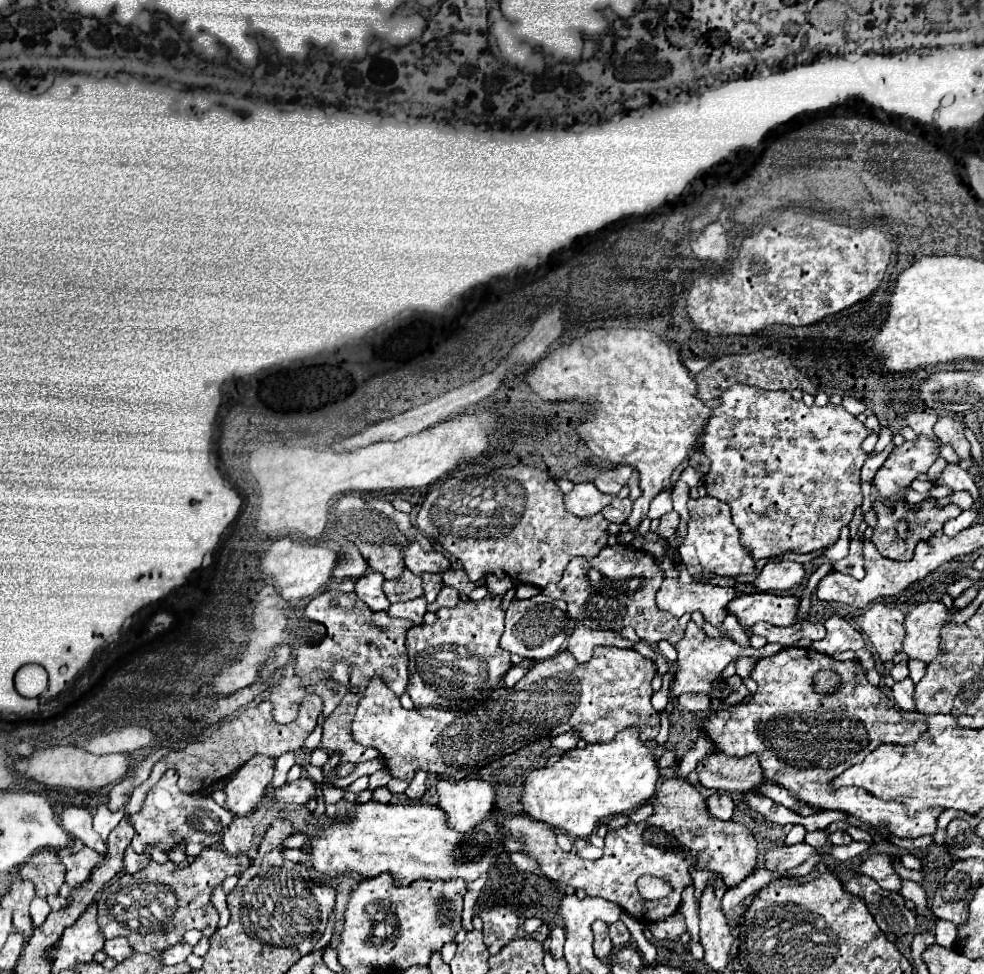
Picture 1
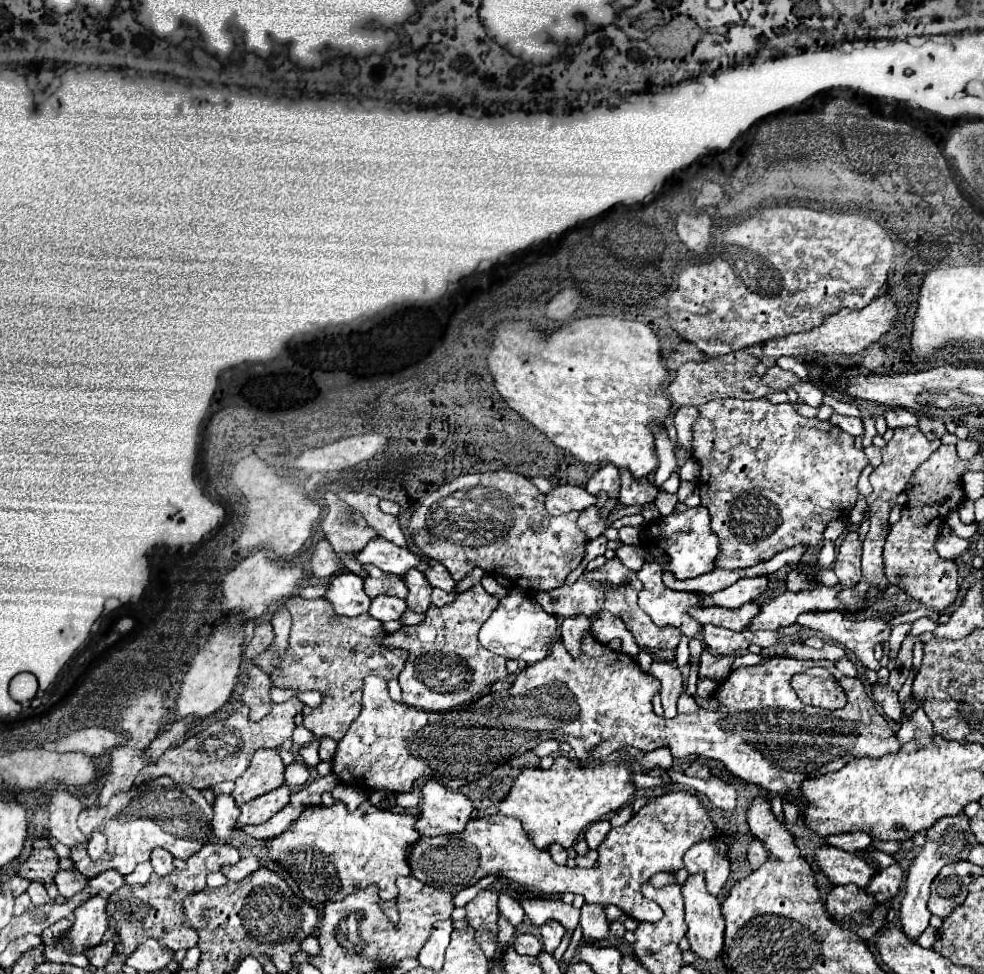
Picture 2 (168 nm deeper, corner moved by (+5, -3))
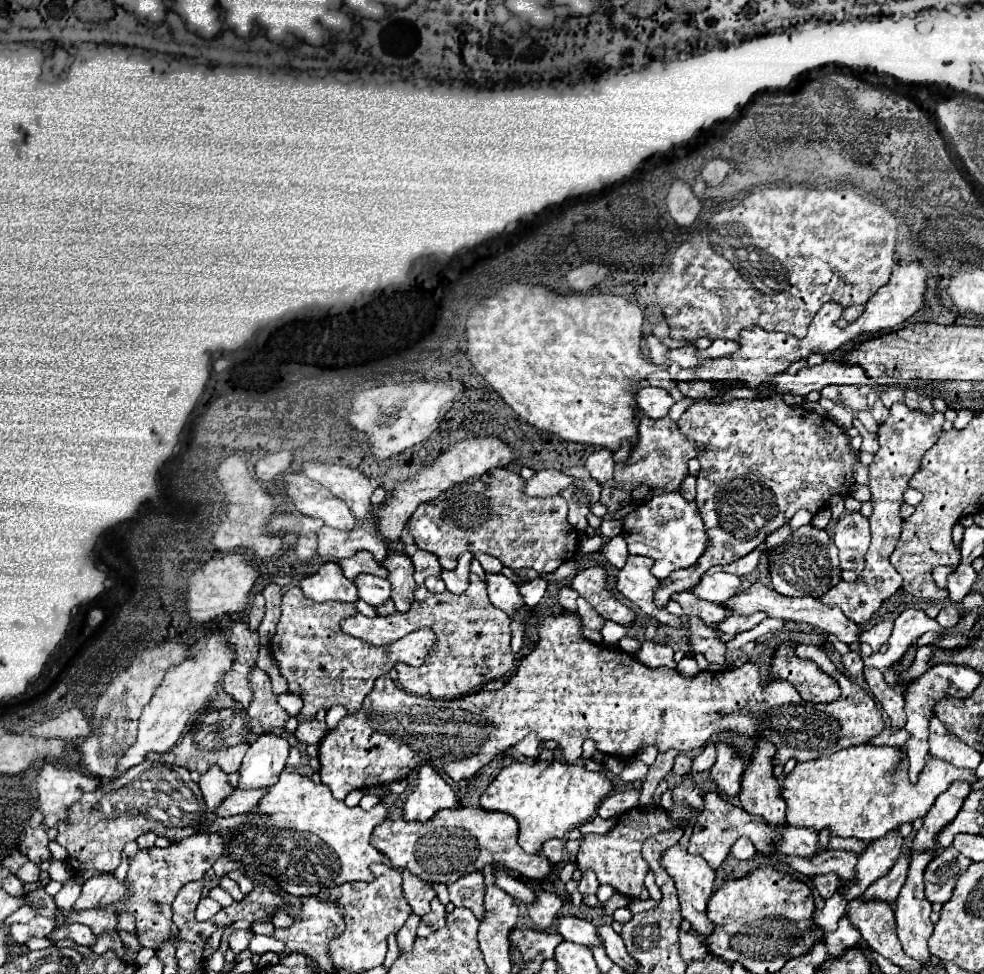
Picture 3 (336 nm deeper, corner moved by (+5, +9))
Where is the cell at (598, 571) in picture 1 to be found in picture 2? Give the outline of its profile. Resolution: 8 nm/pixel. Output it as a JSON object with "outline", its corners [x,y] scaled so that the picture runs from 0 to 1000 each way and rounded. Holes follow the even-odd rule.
{"outline":[[[628,573],[618,575],[612,583],[598,587],[596,591],[591,591],[589,598],[581,600],[581,602],[571,602],[565,606],[557,606],[557,608],[547,608],[545,610],[545,618],[561,632],[565,634],[575,634],[575,632],[585,632],[587,628],[602,632],[604,628],[610,626],[618,626],[622,632],[630,634],[636,645],[642,649],[646,661],[650,665],[659,665],[659,667],[685,667],[691,659],[691,647],[677,643],[677,645],[669,645],[667,641],[663,641],[663,637],[659,634],[659,630],[654,630],[648,624],[648,608],[650,608],[652,600],[646,593],[646,587],[638,585]]]}

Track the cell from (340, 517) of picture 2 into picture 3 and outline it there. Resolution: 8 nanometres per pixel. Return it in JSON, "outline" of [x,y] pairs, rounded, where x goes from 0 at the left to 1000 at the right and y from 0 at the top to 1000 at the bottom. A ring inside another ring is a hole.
{"outline":[[[291,487],[287,493],[291,495],[295,513],[307,528],[325,532],[331,540],[339,540],[343,544],[358,544],[362,540],[358,524],[333,501],[311,491],[309,487]]]}

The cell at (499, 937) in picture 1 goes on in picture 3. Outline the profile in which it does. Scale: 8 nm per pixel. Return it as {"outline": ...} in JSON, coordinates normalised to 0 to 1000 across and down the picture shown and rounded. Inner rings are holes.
{"outline":[[[480,895],[476,899],[470,899],[465,906],[455,910],[455,916],[461,930],[472,930],[480,934],[486,945],[492,943],[494,908],[492,908],[490,895]]]}

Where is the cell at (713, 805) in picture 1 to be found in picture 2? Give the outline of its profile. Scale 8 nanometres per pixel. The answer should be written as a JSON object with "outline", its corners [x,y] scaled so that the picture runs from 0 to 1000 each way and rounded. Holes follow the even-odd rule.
{"outline":[[[728,797],[717,801],[715,807],[711,803],[709,811],[715,813],[724,821],[724,825],[734,830],[734,832],[746,832],[748,830],[748,809],[736,801],[728,799]]]}

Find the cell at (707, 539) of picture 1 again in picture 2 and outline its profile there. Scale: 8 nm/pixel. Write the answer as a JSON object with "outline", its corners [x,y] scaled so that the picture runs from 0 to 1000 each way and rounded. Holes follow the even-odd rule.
{"outline":[[[687,517],[685,526],[681,530],[673,530],[667,536],[661,538],[661,561],[669,561],[677,573],[679,573],[679,585],[689,593],[689,595],[699,595],[707,593],[711,589],[724,587],[728,571],[732,567],[730,552],[722,542],[722,528],[715,520],[699,522],[697,517]]]}

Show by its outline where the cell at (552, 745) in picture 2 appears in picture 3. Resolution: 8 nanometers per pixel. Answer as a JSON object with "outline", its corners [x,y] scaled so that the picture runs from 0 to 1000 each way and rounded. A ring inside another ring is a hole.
{"outline":[[[537,754],[530,762],[526,762],[526,764],[522,766],[522,770],[524,770],[526,774],[539,776],[539,778],[547,778],[547,774],[549,774],[549,764],[551,764],[551,760],[549,760],[545,754]]]}

